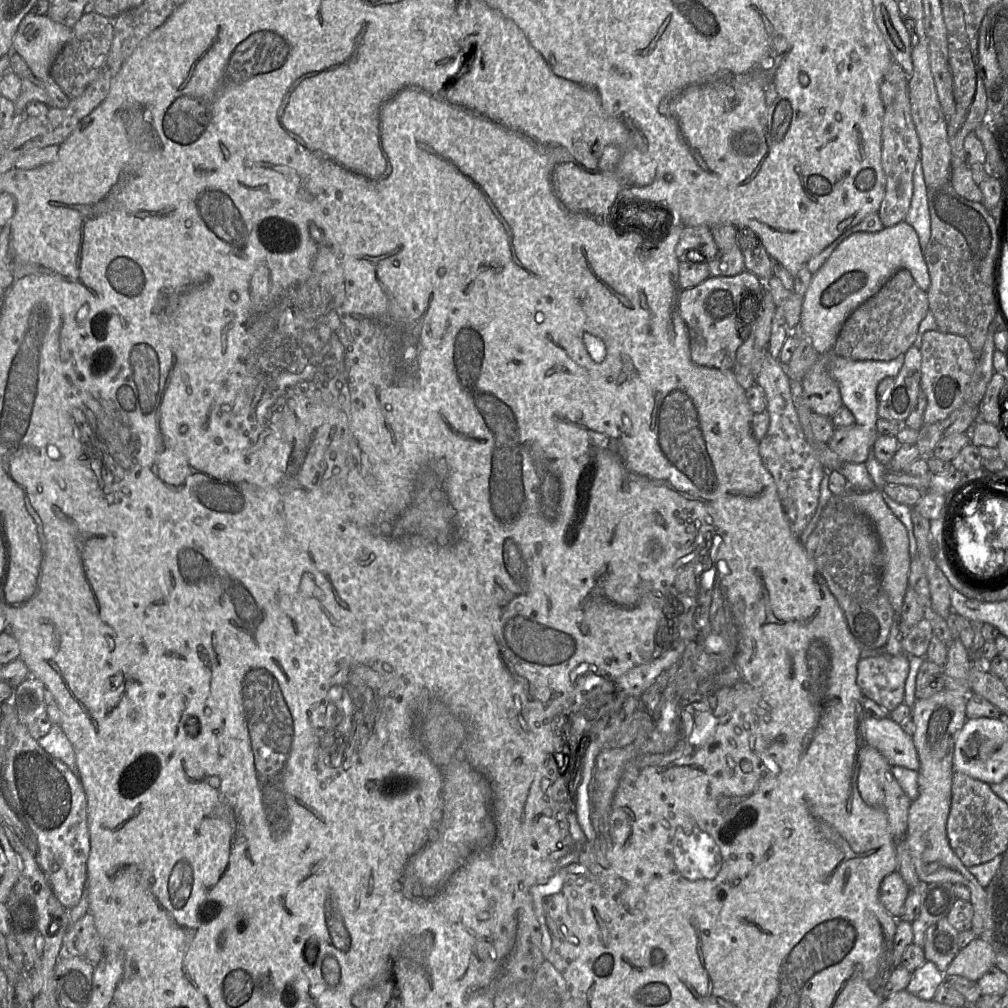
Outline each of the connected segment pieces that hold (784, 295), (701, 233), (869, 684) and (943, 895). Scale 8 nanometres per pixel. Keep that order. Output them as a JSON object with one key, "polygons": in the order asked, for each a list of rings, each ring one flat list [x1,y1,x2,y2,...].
{"polygons":[[[773,275,765,282,771,293,776,308,781,308,784,311,787,326,790,331,799,327,803,298,794,291,790,291,784,287,781,280]],[[706,225,684,227,676,246,676,255,681,257,690,250,699,252,702,257,699,261,710,261,719,254,711,228]],[[905,652,895,656,884,653,879,656,861,658,857,665,857,685,865,697,890,712,904,701,909,664,909,656]],[[949,882,922,884,920,911,911,922,913,944,923,948,926,930,946,917,956,899,953,884]]]}

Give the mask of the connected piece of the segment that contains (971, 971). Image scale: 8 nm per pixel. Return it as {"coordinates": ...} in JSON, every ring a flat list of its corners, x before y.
{"coordinates":[[980,937,960,949,945,972,946,979,962,976,976,982,995,966,996,951]]}

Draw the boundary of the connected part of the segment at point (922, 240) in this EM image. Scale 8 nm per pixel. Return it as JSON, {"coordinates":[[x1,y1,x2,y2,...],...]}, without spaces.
{"coordinates":[[920,156,913,172,913,196,905,221,917,232,920,246,924,250,931,236,931,216]]}

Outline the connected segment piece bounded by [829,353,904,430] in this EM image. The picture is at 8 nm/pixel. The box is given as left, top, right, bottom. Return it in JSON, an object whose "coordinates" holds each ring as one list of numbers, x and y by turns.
{"coordinates":[[831,353,829,371,837,382,841,394,842,403,855,417,856,423,870,430,876,429,878,420,879,398,877,388,881,380,886,377,895,378,900,372,904,363,904,354,889,361,862,360,854,361]]}

